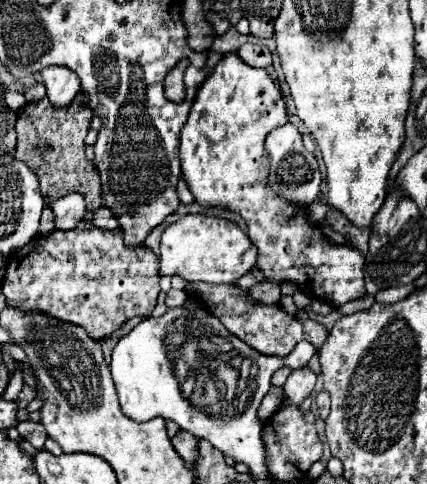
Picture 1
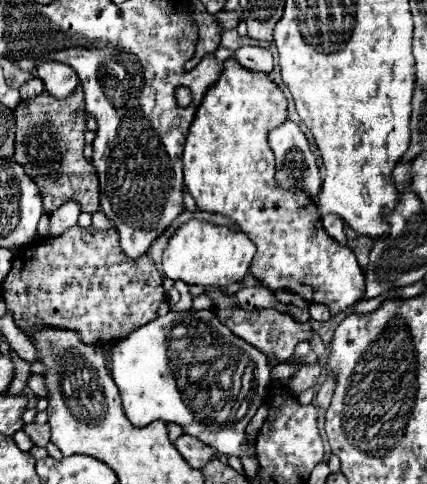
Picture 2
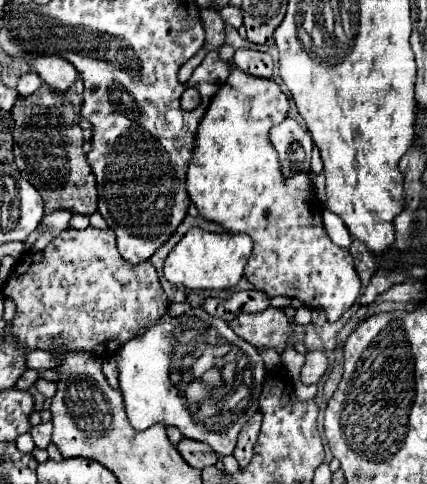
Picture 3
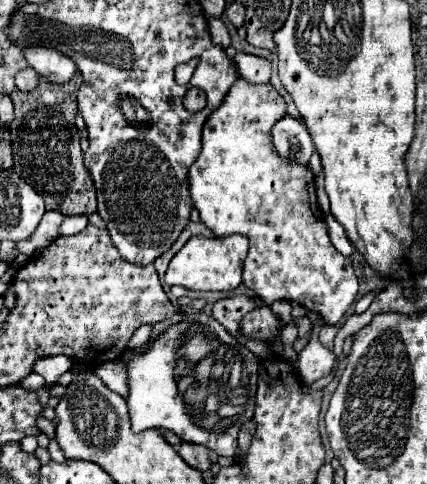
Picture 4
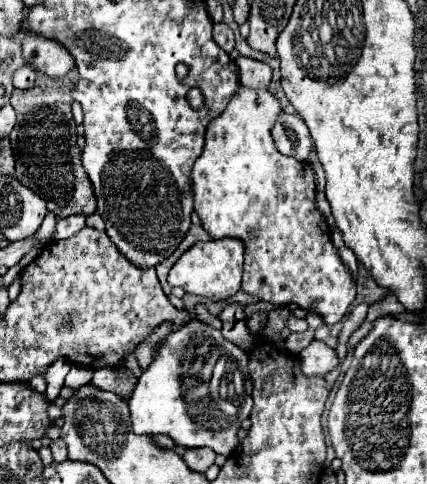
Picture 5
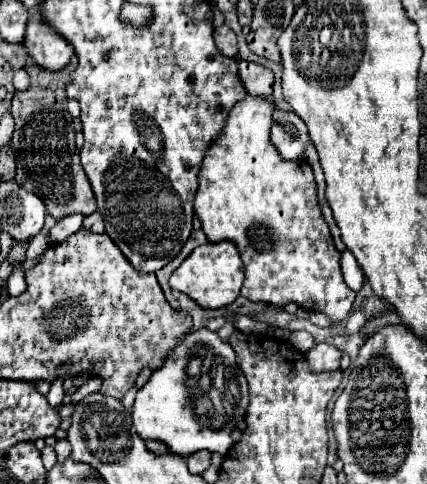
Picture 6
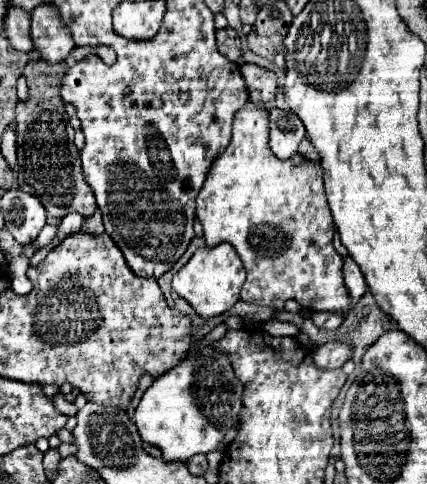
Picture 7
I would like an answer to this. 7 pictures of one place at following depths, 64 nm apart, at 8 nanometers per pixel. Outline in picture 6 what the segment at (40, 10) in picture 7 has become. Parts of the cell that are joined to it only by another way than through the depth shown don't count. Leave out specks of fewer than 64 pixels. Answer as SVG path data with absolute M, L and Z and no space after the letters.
M36 10L30 14L30 20L26 24L24 48L26 48L26 54L34 60L34 64L38 64L48 72L64 70L74 56L74 50L70 48L70 44L60 34L52 32L40 20L40 14Z

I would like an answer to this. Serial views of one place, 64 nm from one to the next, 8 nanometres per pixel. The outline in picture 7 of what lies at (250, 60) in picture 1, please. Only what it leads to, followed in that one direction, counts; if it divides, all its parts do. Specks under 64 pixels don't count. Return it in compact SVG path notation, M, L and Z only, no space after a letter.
M242 64L240 66L242 78L248 88L248 96L256 104L268 104L274 100L276 94L276 74L272 70L260 68L256 64Z

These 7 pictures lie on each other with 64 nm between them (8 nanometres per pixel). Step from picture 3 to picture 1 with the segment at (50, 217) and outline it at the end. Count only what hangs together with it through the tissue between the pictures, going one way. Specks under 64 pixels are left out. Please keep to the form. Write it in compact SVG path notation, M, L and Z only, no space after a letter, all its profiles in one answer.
M70 194L62 200L54 200L52 204L52 210L56 214L56 228L60 230L72 230L78 226L78 222L84 218L84 214L88 212L86 208L86 202L84 202L84 196L80 194Z

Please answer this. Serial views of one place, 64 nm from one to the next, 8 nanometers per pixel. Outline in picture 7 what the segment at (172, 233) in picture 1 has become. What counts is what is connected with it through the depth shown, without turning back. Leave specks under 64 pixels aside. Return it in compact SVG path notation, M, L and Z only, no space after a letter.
M224 242L212 248L210 246L198 248L194 256L188 260L188 264L184 264L174 274L172 288L178 292L178 296L186 298L194 306L196 314L200 314L202 318L210 318L230 310L236 304L236 300L240 298L240 288L244 284L244 278L246 274L236 250L232 248L232 244Z

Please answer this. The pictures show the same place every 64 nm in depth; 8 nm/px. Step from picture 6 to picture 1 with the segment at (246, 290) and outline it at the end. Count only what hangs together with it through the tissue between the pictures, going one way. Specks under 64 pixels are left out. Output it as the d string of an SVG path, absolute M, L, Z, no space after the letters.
M228 52L214 66L210 76L198 88L186 124L180 132L180 162L182 176L202 206L222 206L238 212L248 224L248 236L258 248L258 268L264 270L266 278L276 282L292 280L312 298L320 298L332 308L356 300L366 294L364 290L364 254L352 246L334 246L324 236L320 226L310 226L306 208L296 208L294 204L284 204L278 196L272 196L266 186L268 178L268 156L264 152L264 140L268 132L288 122L284 98L272 78L262 68L250 68L240 60L236 52Z

